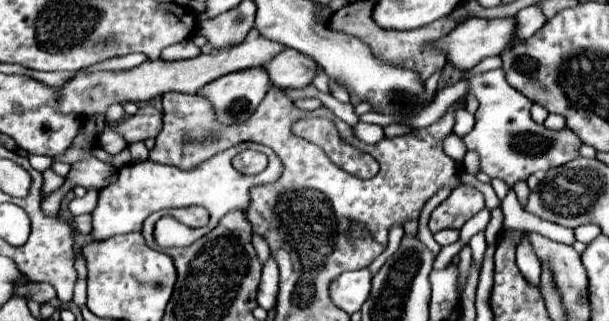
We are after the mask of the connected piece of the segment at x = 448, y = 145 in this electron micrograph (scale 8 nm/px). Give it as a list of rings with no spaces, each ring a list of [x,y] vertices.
[[[451,134],[451,136],[445,138],[443,150],[445,150],[447,156],[453,158],[457,164],[463,162],[463,156],[465,156],[465,152],[467,152],[467,148],[463,148],[463,140],[461,140],[457,134]]]

